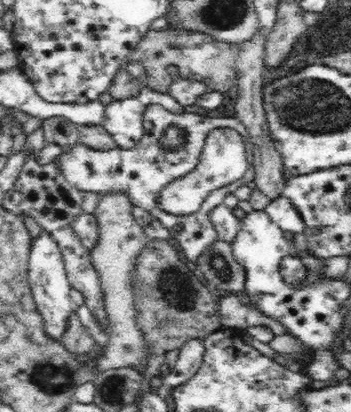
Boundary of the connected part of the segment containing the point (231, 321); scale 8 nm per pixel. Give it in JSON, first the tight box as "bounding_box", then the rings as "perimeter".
{"bounding_box":[219,293,287,335],"perimeter":[[[238,293],[220,299],[219,316],[224,328],[244,332],[252,327],[265,327],[269,328],[273,335],[287,334],[274,318],[265,316],[249,303],[245,303],[245,299]]]}

